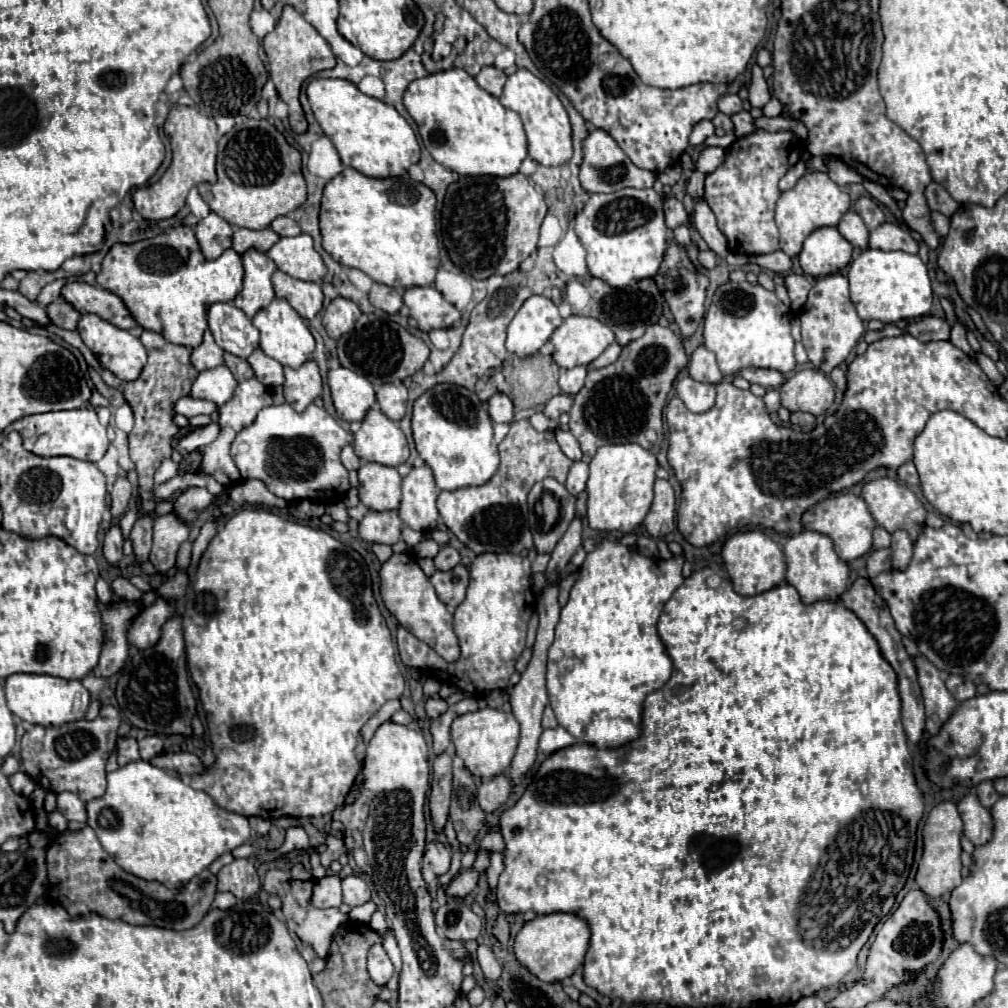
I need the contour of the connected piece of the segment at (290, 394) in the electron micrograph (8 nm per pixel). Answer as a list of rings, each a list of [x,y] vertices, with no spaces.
[[[309,359],[299,369],[285,367],[283,389],[285,389],[285,401],[293,409],[303,411],[309,403],[313,403],[321,395],[323,389],[317,363]]]

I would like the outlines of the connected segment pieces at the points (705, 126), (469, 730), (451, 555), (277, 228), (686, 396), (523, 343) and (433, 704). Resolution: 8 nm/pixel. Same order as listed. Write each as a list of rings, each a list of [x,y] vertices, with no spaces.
[[[699,121],[695,127],[693,127],[693,133],[691,133],[691,145],[701,145],[709,135],[713,135],[715,127],[711,121]]]
[[[479,709],[475,713],[461,715],[451,725],[451,741],[455,745],[455,755],[463,759],[465,767],[473,777],[491,779],[495,775],[507,773],[519,743],[519,725],[513,713],[503,713],[499,709]]]
[[[443,545],[433,561],[435,561],[437,571],[449,571],[449,569],[453,569],[461,561],[461,557],[459,557],[457,549],[453,549],[451,545]]]
[[[283,215],[283,217],[277,217],[273,223],[271,223],[271,229],[275,233],[279,233],[281,237],[295,237],[301,233],[301,227],[297,225],[297,221],[293,221],[291,217]]]
[[[683,377],[675,385],[677,395],[683,399],[689,411],[701,413],[709,407],[713,407],[715,401],[715,385],[713,383],[701,383],[691,377]]]
[[[529,297],[507,327],[507,351],[521,359],[535,355],[561,323],[563,319],[551,299]]]
[[[431,697],[431,699],[427,699],[427,703],[425,703],[425,711],[427,711],[427,715],[429,715],[429,719],[437,719],[439,715],[443,715],[445,711],[447,711],[447,703],[443,701],[443,699],[439,699],[439,697]]]

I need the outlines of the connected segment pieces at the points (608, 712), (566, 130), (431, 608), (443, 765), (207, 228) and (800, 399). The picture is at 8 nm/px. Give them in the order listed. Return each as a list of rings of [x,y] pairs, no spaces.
[[[597,547],[581,565],[581,573],[571,589],[569,601],[561,609],[547,663],[549,703],[559,725],[579,743],[589,743],[597,749],[617,749],[639,739],[643,729],[643,701],[649,693],[661,689],[673,671],[673,661],[657,633],[657,619],[675,589],[683,583],[681,569],[684,562],[683,556],[674,556],[669,561],[649,559],[637,555],[629,547],[627,553],[613,559],[603,547]]]
[[[517,69],[513,75],[507,77],[507,83],[503,87],[503,95],[499,101],[521,115],[527,141],[529,141],[529,157],[535,159],[541,165],[563,165],[573,155],[573,143],[571,143],[571,123],[569,115],[557,97],[557,93],[539,77],[535,77],[527,69]]]
[[[395,553],[389,561],[381,565],[381,599],[391,615],[397,617],[401,627],[411,631],[417,639],[425,641],[435,653],[445,661],[453,663],[459,659],[459,641],[453,633],[453,615],[447,611],[445,603],[439,601],[431,581],[423,575],[415,557],[409,553]]]
[[[443,751],[435,757],[435,763],[433,763],[433,783],[431,783],[429,807],[431,807],[431,819],[433,819],[435,829],[443,829],[447,821],[447,813],[449,813],[451,787],[453,787],[451,761],[453,761],[453,755]]]
[[[209,213],[195,225],[195,235],[201,251],[207,259],[217,259],[225,249],[231,247],[231,225],[217,213]]]
[[[819,369],[797,371],[781,385],[781,405],[789,411],[823,415],[835,401],[833,383]]]

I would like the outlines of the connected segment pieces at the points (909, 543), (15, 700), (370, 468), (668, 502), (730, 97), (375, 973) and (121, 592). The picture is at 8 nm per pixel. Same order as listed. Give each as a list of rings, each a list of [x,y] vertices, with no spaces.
[[[897,529],[893,533],[893,567],[895,569],[905,569],[905,565],[909,565],[911,557],[913,557],[913,539],[909,537],[909,533],[905,529]]]
[[[11,675],[5,681],[5,697],[13,715],[21,721],[41,725],[41,727],[61,727],[71,721],[79,721],[85,717],[89,707],[89,691],[81,685],[81,681],[67,681],[51,675]]]
[[[365,463],[359,467],[359,499],[367,509],[389,511],[401,501],[401,477],[395,467]]]
[[[663,479],[655,481],[655,499],[643,525],[651,537],[663,537],[675,527],[675,493]]]
[[[733,93],[723,95],[723,97],[717,101],[717,105],[719,105],[719,111],[725,113],[725,115],[733,115],[733,113],[739,113],[739,111],[743,109],[739,95],[733,95]]]
[[[373,945],[369,951],[369,959],[367,959],[367,971],[371,975],[371,979],[377,985],[387,985],[387,981],[393,975],[393,963],[387,957],[383,945]]]
[[[119,577],[113,581],[113,591],[121,597],[121,599],[127,599],[127,601],[141,601],[143,597],[143,591],[139,591],[135,585],[131,585],[127,579]]]

